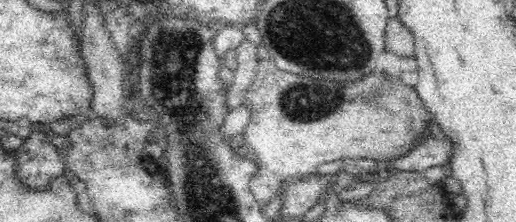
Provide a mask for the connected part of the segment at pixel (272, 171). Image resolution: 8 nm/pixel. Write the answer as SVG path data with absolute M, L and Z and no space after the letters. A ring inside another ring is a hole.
M259 59L250 88L242 92L244 106L252 112L246 130L240 134L242 144L248 146L258 162L258 174L250 180L250 192L261 206L266 206L278 196L280 188L289 182L315 174L317 167L333 160L350 158L384 161L404 156L426 134L429 119L427 108L417 92L408 89L398 76L376 70L357 81L348 83L328 82L298 74L284 72L272 59Z

